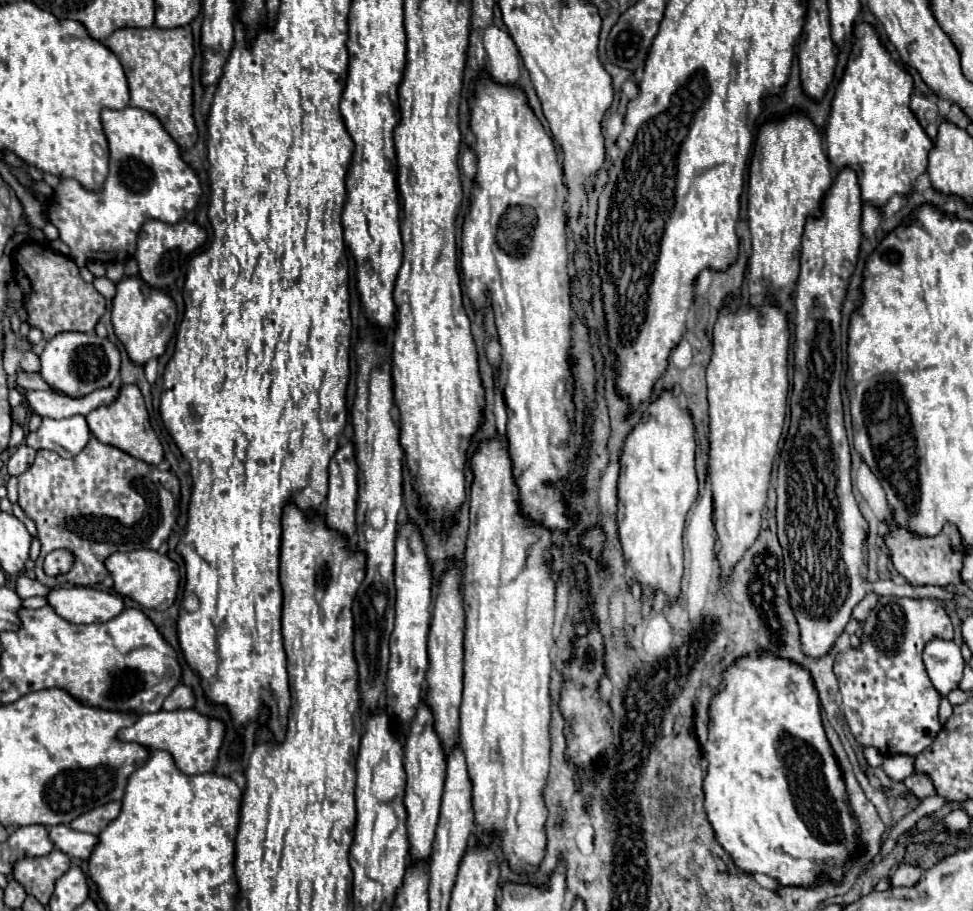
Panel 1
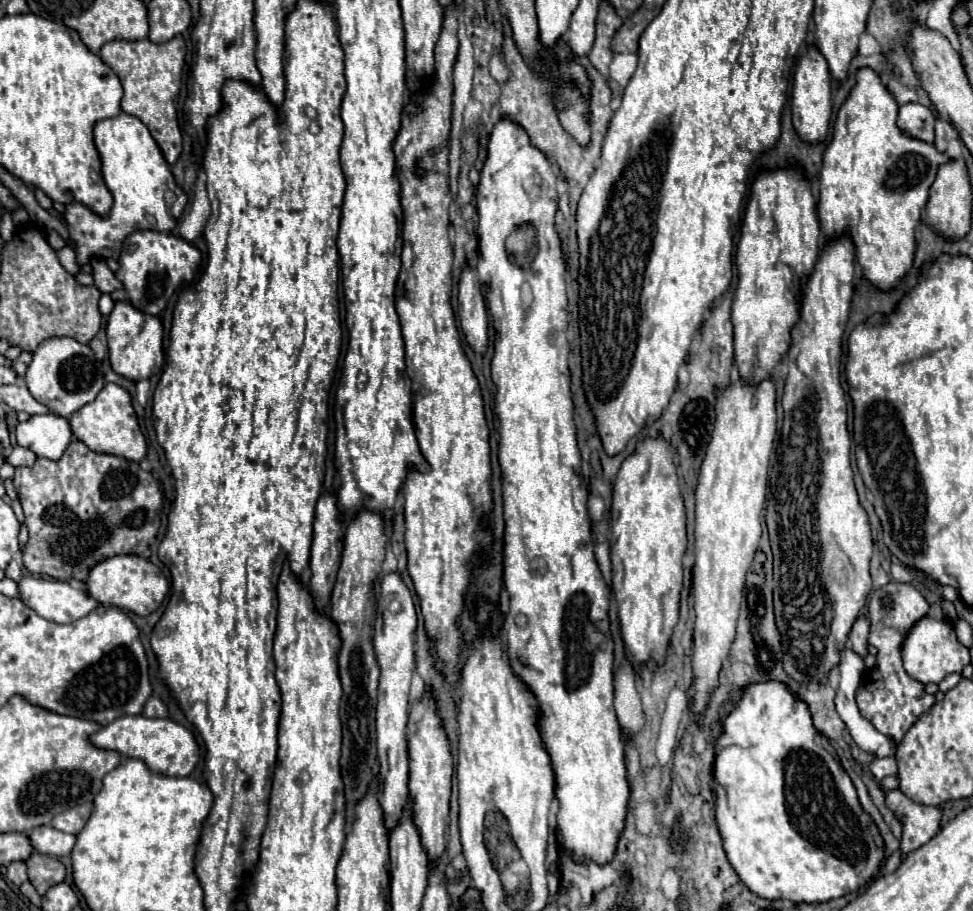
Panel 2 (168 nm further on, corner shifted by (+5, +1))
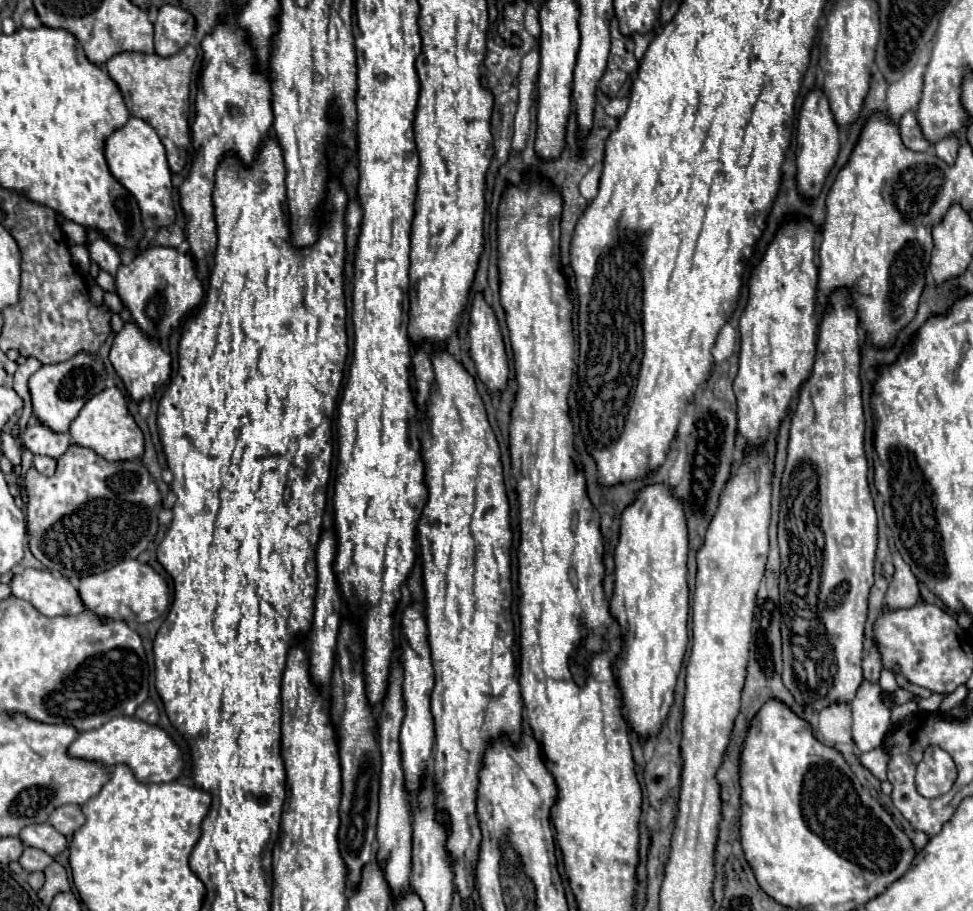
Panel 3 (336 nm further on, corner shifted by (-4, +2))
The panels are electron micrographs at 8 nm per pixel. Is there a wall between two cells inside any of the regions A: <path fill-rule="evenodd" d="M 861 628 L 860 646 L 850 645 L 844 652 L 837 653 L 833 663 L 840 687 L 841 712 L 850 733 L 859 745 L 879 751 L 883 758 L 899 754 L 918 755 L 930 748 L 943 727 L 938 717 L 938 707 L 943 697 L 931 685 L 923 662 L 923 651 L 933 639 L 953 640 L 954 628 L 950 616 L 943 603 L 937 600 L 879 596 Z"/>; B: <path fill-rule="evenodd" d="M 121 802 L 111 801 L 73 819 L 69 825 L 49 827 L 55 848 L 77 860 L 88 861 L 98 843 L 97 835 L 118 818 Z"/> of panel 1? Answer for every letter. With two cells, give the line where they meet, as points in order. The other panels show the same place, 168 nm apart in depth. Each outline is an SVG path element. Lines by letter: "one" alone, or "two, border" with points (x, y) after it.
A: one
B: two, border (68, 826), (75, 830), (92, 832), (96, 836)

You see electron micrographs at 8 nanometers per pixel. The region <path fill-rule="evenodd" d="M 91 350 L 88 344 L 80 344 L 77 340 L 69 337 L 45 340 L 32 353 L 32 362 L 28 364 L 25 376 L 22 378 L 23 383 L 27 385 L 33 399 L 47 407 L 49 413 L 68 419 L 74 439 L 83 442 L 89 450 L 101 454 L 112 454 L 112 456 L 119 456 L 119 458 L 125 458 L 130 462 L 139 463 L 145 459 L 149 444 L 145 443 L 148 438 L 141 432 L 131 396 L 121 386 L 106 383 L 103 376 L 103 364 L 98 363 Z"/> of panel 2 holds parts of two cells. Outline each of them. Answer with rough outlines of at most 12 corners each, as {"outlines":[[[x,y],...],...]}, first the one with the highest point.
{"outlines":[[[45,340],[23,383],[70,419],[106,385],[88,344]],[[106,383],[68,421],[89,450],[139,463],[149,444],[129,392]]]}

